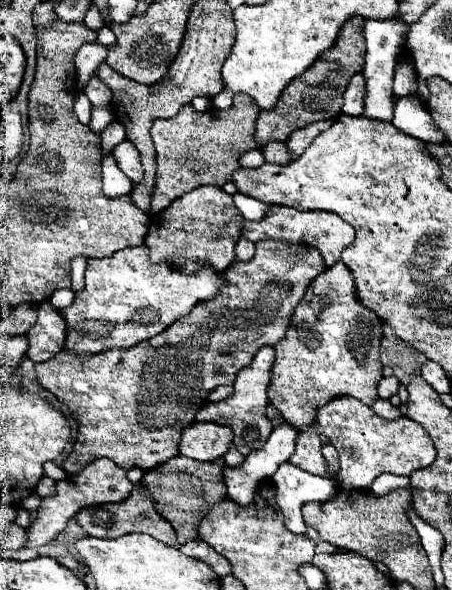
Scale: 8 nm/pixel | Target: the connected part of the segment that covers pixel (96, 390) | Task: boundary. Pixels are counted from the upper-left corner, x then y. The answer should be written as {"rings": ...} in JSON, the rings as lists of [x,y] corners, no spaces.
{"rings":[[[261,240],[257,242],[253,260],[235,262],[223,272],[227,286],[221,288],[213,300],[199,302],[187,316],[165,328],[165,332],[129,350],[107,350],[95,354],[93,358],[79,358],[77,354],[63,350],[51,360],[35,364],[39,384],[53,392],[71,410],[79,424],[77,440],[71,454],[63,462],[63,470],[67,474],[77,474],[83,466],[103,456],[111,458],[125,470],[133,466],[151,470],[153,466],[177,456],[181,430],[191,426],[197,410],[207,404],[209,392],[221,384],[233,384],[237,372],[249,366],[261,346],[275,344],[285,336],[297,302],[303,298],[309,282],[323,270],[323,258],[313,248],[289,246],[277,240]]]}

